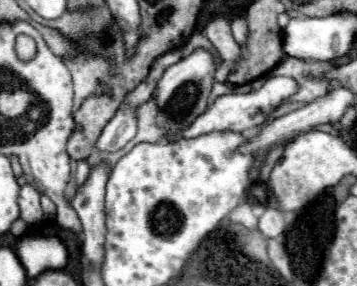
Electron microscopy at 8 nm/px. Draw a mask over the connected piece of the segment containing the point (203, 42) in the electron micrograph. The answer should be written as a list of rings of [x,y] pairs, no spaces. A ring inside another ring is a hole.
[[[196,31],[192,37],[190,37],[190,41],[182,47],[182,57],[186,57],[186,55],[190,55],[194,49],[198,49],[198,47],[202,47],[202,49],[206,49],[206,51],[210,51],[212,55],[214,55],[214,61],[216,61],[216,65],[220,65],[222,63],[222,57],[218,55],[218,51],[214,49],[214,45],[206,39],[206,35],[204,33],[200,33],[200,31]]]

